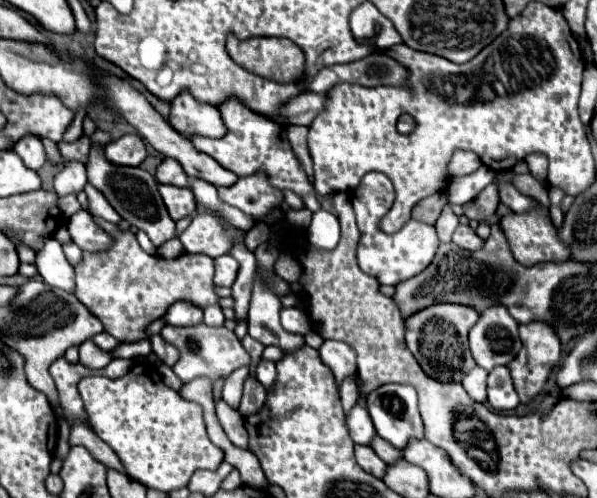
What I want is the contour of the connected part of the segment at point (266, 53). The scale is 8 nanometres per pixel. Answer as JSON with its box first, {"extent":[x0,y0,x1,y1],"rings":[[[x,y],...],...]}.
{"extent":[227,35,303,81],"rings":[[[227,35],[227,51],[229,55],[243,67],[247,67],[251,73],[257,73],[261,77],[273,79],[273,81],[299,81],[303,77],[303,51],[287,39],[275,39],[275,37],[253,37],[247,41],[239,41],[235,35]]]}

